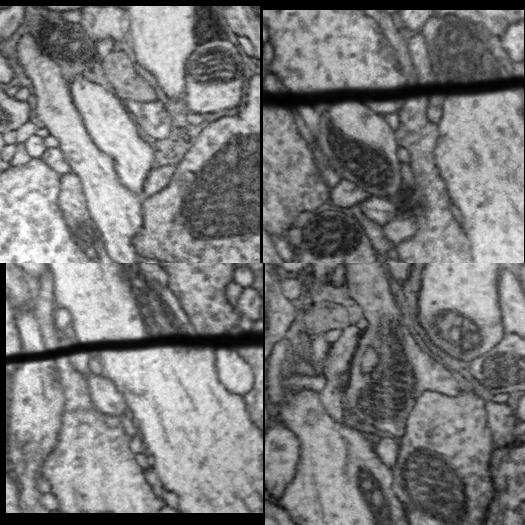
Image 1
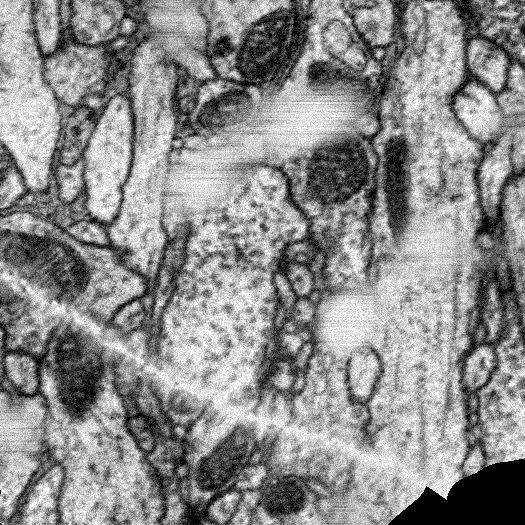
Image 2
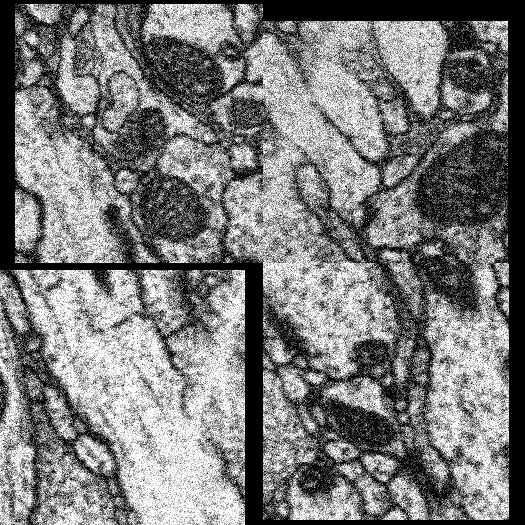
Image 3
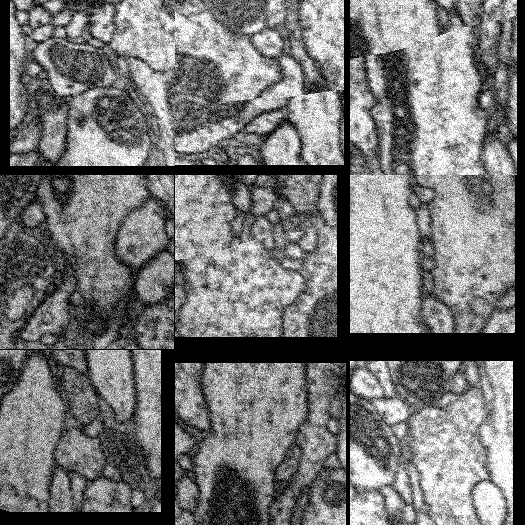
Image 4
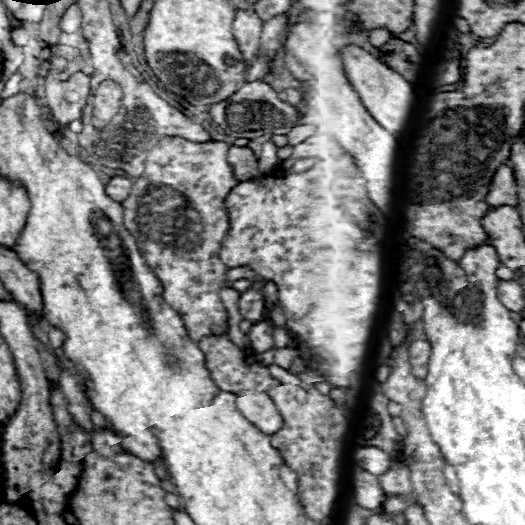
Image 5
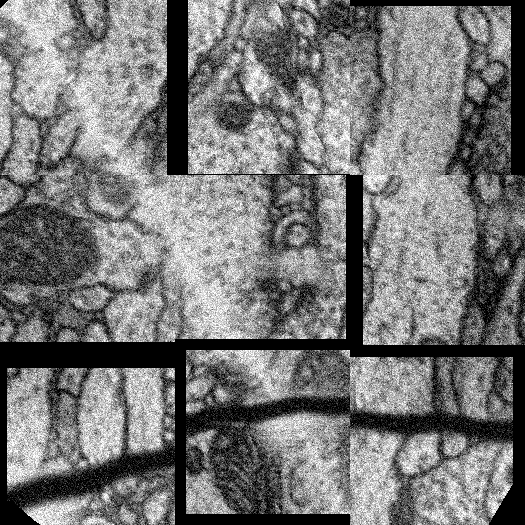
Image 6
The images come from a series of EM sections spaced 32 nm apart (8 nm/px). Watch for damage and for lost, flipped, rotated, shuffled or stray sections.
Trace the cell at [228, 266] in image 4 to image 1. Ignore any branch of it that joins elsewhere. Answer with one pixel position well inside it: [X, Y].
[341, 75]

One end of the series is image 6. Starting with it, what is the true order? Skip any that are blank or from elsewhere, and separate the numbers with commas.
6, 3, 2, 5, 4, 1

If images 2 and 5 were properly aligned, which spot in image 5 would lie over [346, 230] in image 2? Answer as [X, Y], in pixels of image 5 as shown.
[183, 275]

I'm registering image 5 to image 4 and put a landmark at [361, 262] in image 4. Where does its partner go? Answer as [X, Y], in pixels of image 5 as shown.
[233, 464]

